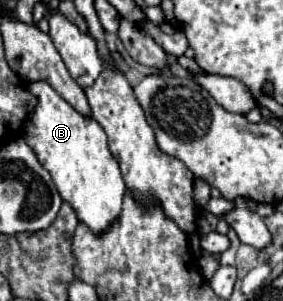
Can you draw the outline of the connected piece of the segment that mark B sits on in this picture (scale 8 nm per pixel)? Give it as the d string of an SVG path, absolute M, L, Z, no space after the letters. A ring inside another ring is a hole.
M32 82L28 90L38 96L36 110L24 122L24 140L36 152L40 164L50 172L54 186L64 202L68 202L78 218L96 236L102 236L120 218L126 186L118 162L108 150L104 130L94 118L76 112L62 100L50 84Z

